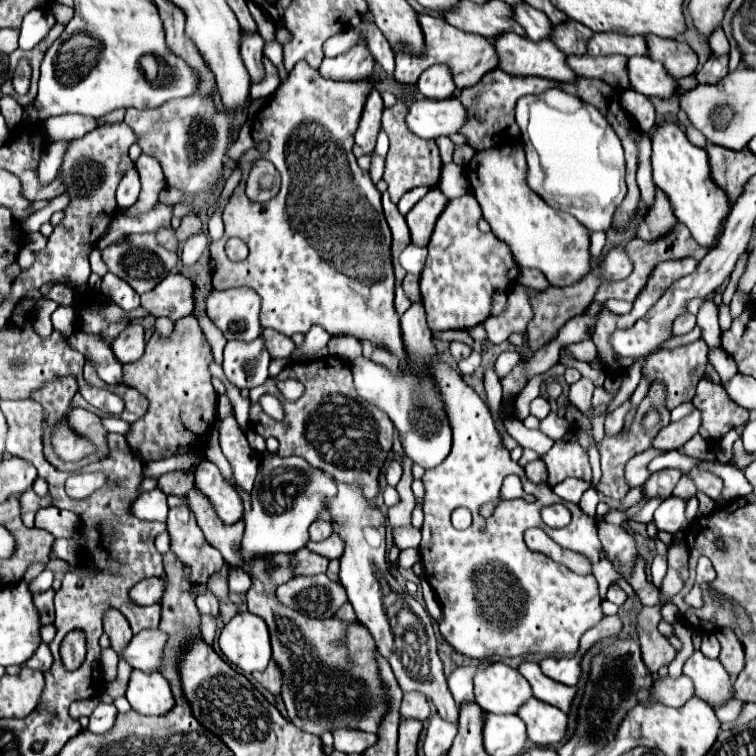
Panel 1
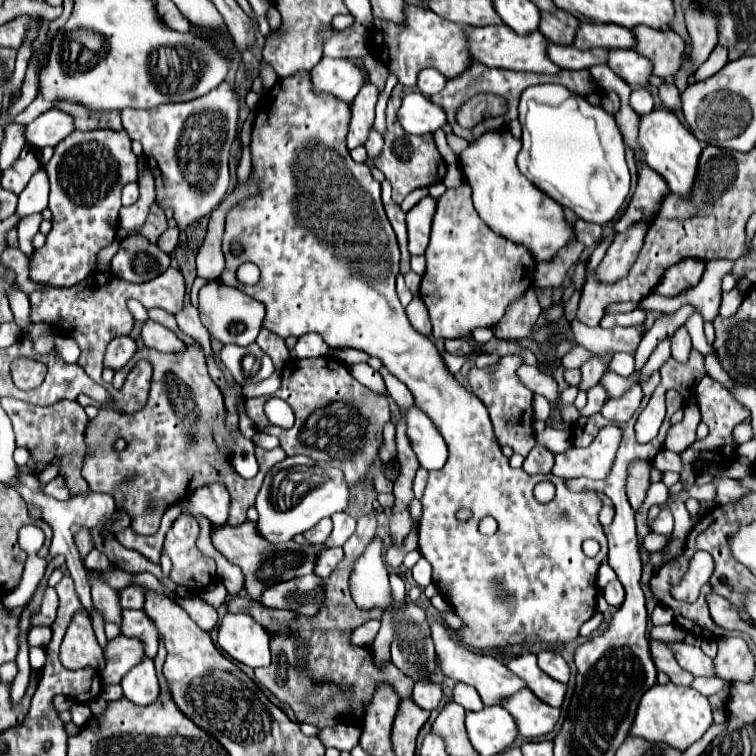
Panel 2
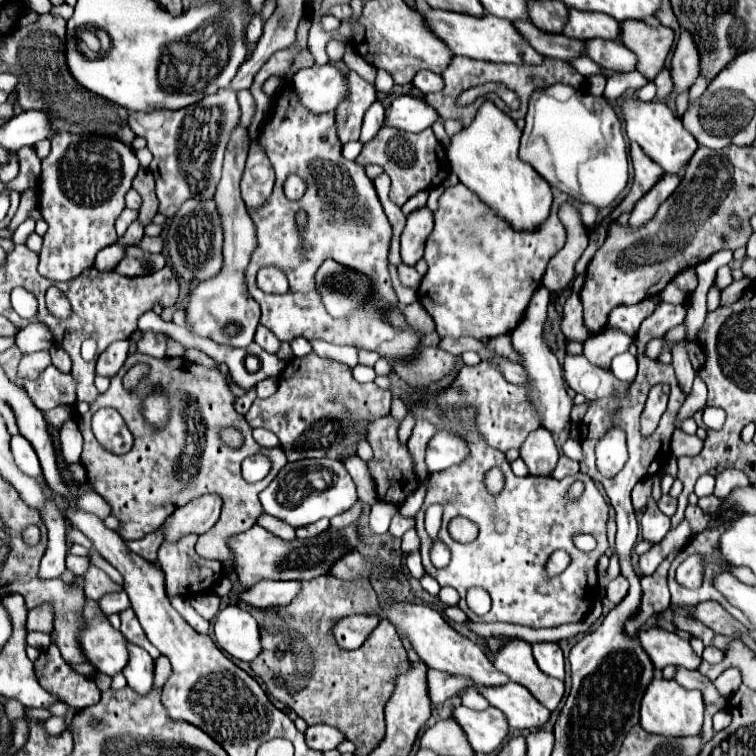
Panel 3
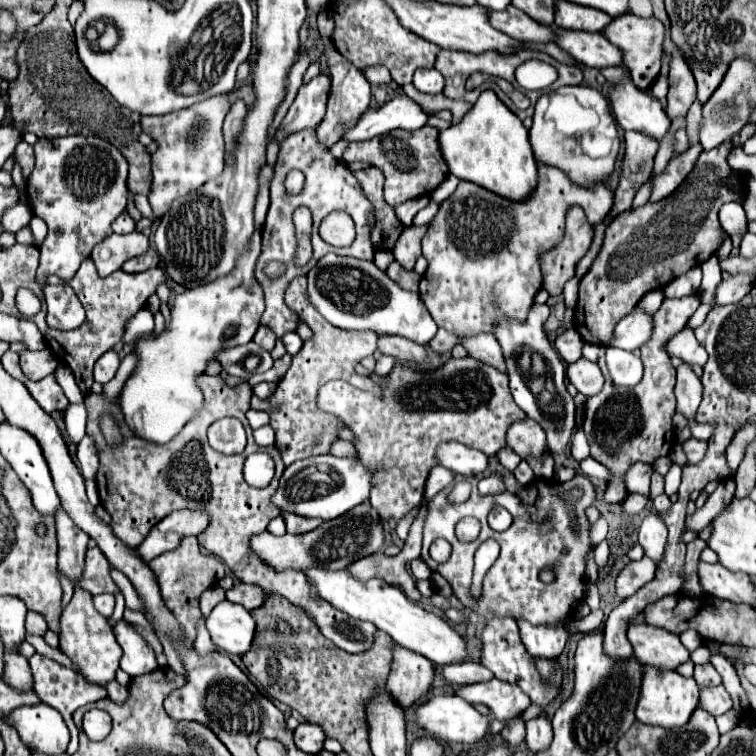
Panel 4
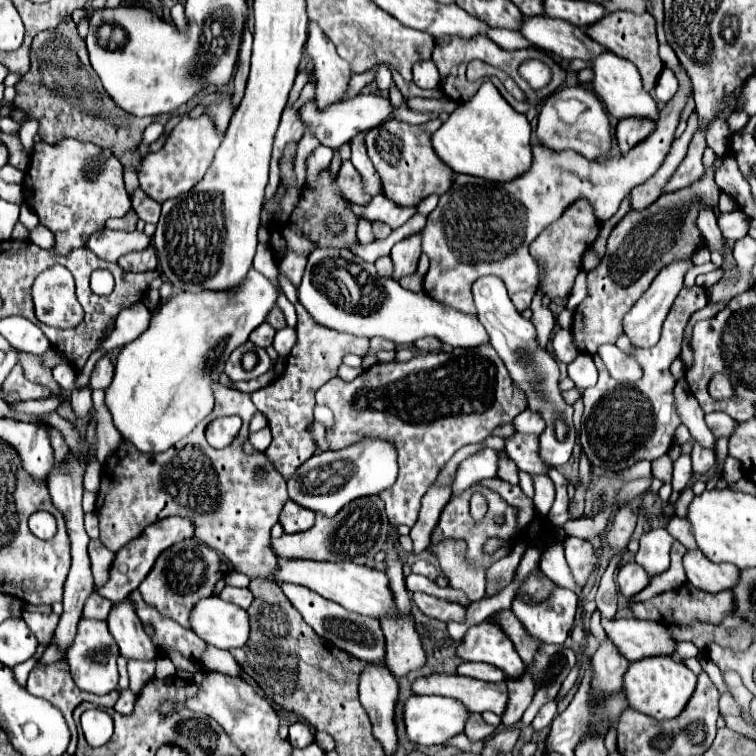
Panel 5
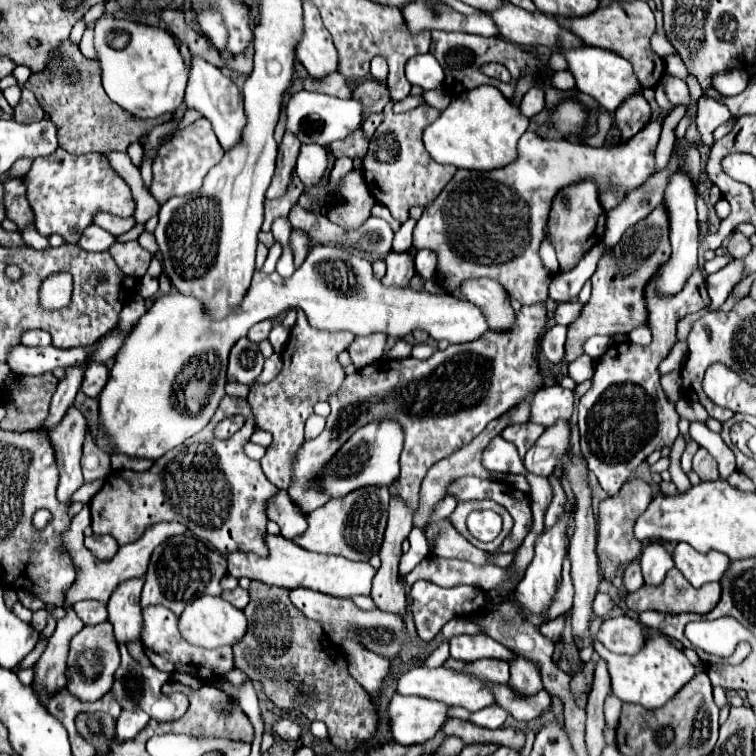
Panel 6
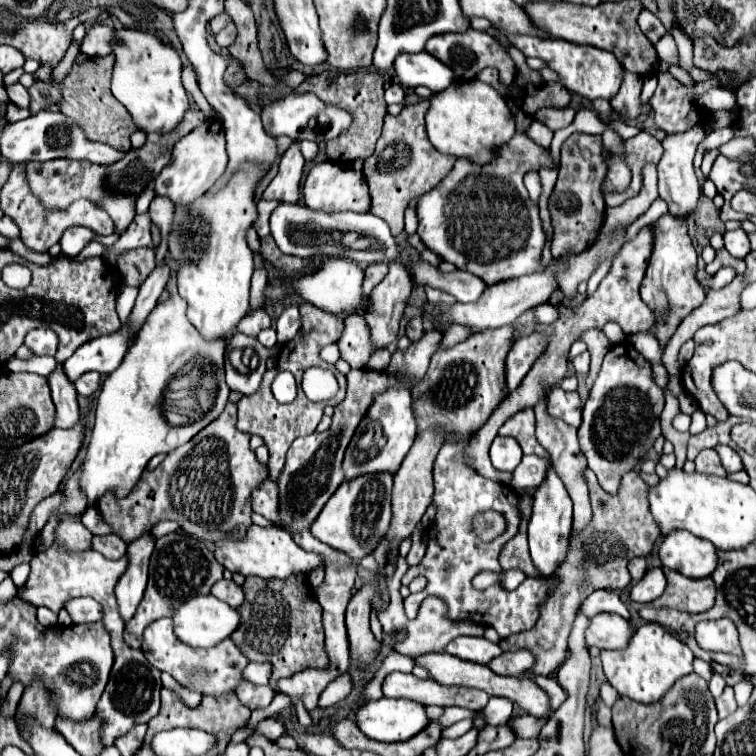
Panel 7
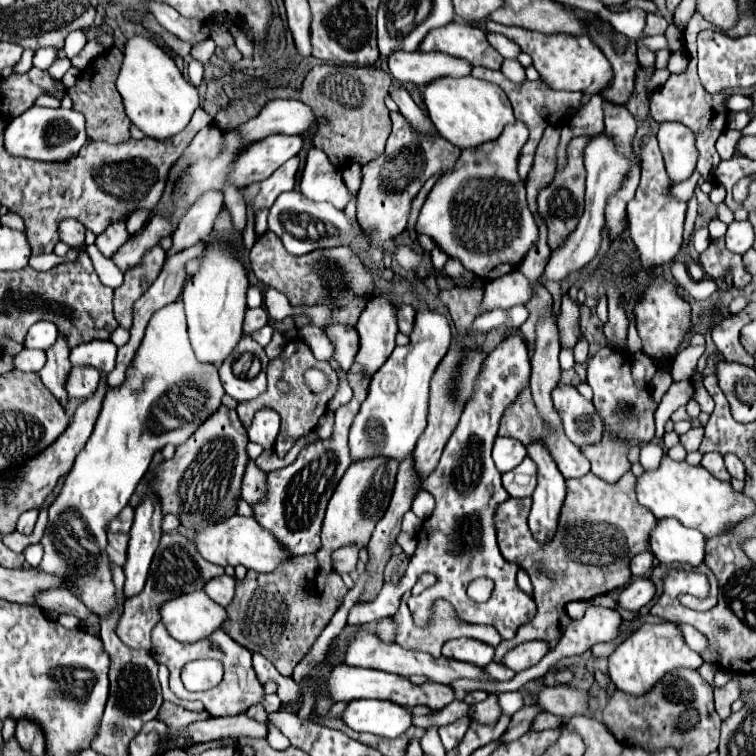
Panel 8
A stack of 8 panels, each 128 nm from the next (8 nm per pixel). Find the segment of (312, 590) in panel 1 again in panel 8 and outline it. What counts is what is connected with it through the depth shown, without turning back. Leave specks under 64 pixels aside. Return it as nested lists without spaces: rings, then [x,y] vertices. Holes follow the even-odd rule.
[[[226,574],[216,576],[216,578],[212,578],[212,580],[206,582],[204,592],[206,592],[216,604],[226,606],[226,604],[232,600],[232,596],[234,596],[234,578],[230,578],[230,576],[226,576]]]

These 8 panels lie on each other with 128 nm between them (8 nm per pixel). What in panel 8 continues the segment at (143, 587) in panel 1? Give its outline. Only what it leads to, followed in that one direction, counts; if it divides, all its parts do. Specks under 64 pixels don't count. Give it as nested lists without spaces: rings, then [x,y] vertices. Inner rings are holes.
[[[54,588],[48,592],[40,592],[36,596],[36,606],[40,606],[42,610],[50,610],[50,612],[58,612],[58,614],[74,614],[80,620],[84,620],[88,614],[88,608],[84,608],[84,604],[80,604],[80,600],[76,600],[76,596],[72,596],[66,588]]]

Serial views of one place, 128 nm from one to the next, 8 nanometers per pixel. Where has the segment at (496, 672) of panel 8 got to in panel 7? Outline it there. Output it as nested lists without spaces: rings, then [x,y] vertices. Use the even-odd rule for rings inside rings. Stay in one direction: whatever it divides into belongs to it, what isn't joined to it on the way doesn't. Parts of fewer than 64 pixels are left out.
[[[535,676],[532,681],[536,683],[540,688],[542,688],[550,696],[551,709],[550,712],[544,717],[544,719],[549,719],[550,715],[557,710],[560,705],[566,700],[567,693],[558,684],[556,679],[547,676]]]

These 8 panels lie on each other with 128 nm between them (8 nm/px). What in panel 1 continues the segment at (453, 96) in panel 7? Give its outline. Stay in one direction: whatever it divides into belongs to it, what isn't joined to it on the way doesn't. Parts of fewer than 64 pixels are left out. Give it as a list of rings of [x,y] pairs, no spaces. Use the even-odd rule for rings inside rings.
[[[510,144],[510,146],[492,146],[488,150],[476,152],[467,170],[467,177],[482,208],[484,220],[490,224],[492,232],[496,238],[504,240],[510,248],[512,254],[516,256],[516,262],[522,268],[538,268],[544,272],[544,276],[550,280],[552,286],[570,286],[580,282],[588,272],[590,272],[590,240],[588,240],[588,230],[576,222],[568,212],[552,210],[536,192],[532,192],[526,184],[526,158],[524,158],[524,148],[520,144]]]

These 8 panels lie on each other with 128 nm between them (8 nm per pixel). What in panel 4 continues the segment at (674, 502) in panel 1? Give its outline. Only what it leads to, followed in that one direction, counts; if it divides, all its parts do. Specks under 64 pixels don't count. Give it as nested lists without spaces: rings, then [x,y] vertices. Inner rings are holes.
[[[636,462],[636,464],[624,474],[624,482],[626,482],[628,492],[638,492],[638,494],[646,494],[646,496],[648,496],[650,476],[652,476],[652,466],[650,466],[650,464]],[[658,514],[646,516],[638,530],[638,544],[644,548],[644,556],[660,564],[660,560],[664,558],[666,542],[668,542],[668,530],[664,528]]]

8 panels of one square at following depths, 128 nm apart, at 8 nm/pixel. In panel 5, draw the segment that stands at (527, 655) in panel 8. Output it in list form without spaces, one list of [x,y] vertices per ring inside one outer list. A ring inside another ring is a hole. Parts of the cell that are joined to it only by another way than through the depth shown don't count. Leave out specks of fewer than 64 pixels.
[[[462,662],[456,672],[484,682],[504,682],[506,678],[500,668],[494,668],[492,664],[484,664],[484,662]]]

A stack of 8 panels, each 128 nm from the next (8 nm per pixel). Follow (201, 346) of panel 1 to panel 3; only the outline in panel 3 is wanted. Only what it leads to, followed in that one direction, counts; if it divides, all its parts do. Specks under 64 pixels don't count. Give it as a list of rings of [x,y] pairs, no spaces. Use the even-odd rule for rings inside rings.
[[[134,352],[126,358],[120,372],[110,380],[110,388],[90,404],[90,410],[84,416],[80,416],[78,424],[84,436],[82,462],[88,472],[88,482],[104,500],[108,500],[112,516],[116,516],[122,522],[118,534],[124,540],[140,540],[142,536],[156,532],[164,524],[166,516],[174,512],[174,508],[180,508],[204,494],[218,494],[222,498],[220,520],[218,524],[214,524],[210,532],[198,538],[196,552],[204,558],[234,564],[228,540],[252,528],[256,520],[264,514],[258,494],[274,480],[274,476],[286,464],[282,448],[264,448],[256,444],[256,440],[252,438],[252,426],[246,422],[242,414],[234,410],[234,400],[236,396],[230,390],[228,378],[220,370],[196,366],[184,358],[158,360]],[[138,362],[148,364],[150,372],[138,382],[134,390],[126,390],[122,378]],[[148,384],[168,384],[168,388],[172,388],[174,412],[164,432],[152,432],[152,428],[148,428],[148,424],[140,420],[140,400],[144,398],[144,392],[148,392]],[[98,406],[112,406],[122,414],[126,426],[134,436],[134,446],[130,452],[116,456],[98,444],[90,428],[90,418]],[[226,426],[236,426],[238,430],[242,430],[244,446],[240,450],[226,448],[220,442],[218,432]],[[260,452],[272,460],[272,472],[268,478],[264,478],[264,482],[248,484],[240,474],[240,464],[246,456]]]

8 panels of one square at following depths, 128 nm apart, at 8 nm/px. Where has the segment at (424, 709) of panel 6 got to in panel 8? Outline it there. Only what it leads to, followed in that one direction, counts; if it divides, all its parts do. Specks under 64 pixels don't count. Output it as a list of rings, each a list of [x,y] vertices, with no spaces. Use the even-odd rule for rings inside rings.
[[[352,700],[340,714],[340,720],[356,730],[370,732],[384,738],[396,738],[408,730],[412,714],[390,700]]]

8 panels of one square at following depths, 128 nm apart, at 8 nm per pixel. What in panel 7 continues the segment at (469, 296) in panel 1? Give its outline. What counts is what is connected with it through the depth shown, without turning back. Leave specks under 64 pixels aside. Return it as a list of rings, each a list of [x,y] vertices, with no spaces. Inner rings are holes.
[[[516,132],[514,138],[494,150],[490,162],[476,164],[468,158],[458,158],[452,172],[436,186],[432,192],[426,192],[418,200],[418,236],[422,242],[436,252],[442,260],[456,264],[458,270],[468,270],[470,274],[482,278],[486,284],[496,284],[500,280],[542,272],[540,266],[540,252],[544,248],[546,236],[540,226],[538,206],[528,198],[524,188],[524,174],[528,170],[540,170],[542,166],[552,166],[550,152],[538,144],[534,144],[526,134]]]

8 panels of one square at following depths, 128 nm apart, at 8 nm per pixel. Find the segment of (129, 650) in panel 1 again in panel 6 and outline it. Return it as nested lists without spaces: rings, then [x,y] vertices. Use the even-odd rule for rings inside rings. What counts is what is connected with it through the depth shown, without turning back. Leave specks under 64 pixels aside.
[[[102,622],[96,626],[84,626],[70,640],[70,654],[68,654],[68,668],[66,668],[68,692],[80,702],[96,702],[108,692],[108,688],[112,688],[112,676],[118,664],[120,664],[120,652],[112,632],[112,624]]]

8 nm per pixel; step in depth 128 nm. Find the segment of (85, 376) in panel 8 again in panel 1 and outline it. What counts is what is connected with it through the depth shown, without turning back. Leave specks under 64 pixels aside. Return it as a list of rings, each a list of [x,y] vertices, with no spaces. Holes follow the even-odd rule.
[[[128,324],[128,328],[112,342],[112,352],[120,364],[128,364],[144,354],[144,344],[144,328],[140,324]]]

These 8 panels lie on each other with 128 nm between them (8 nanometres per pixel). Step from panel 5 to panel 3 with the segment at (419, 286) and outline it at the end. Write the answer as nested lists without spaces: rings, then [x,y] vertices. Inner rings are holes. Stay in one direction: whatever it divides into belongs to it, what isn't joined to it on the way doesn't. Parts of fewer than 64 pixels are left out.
[[[400,264],[398,266],[398,276],[400,276],[400,282],[404,284],[404,286],[408,286],[408,288],[418,288],[418,284],[420,284],[420,274],[416,272],[416,268],[412,268],[412,266],[406,266],[406,264]]]

